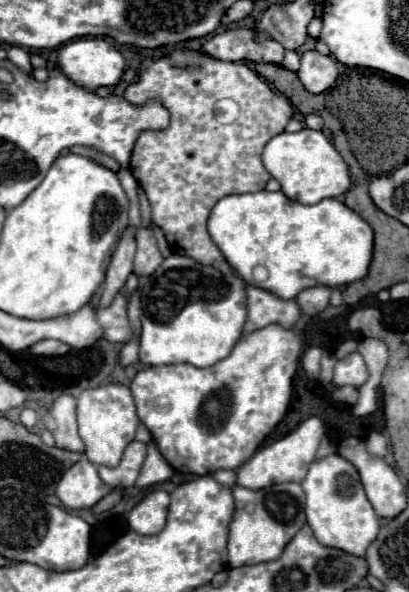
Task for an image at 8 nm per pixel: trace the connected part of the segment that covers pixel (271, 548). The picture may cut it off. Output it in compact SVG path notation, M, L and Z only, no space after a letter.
M273 484L263 490L247 490L233 486L231 488L237 504L235 518L229 532L229 568L239 568L247 564L261 564L277 560L283 554L287 542L305 526L305 494L299 484Z

